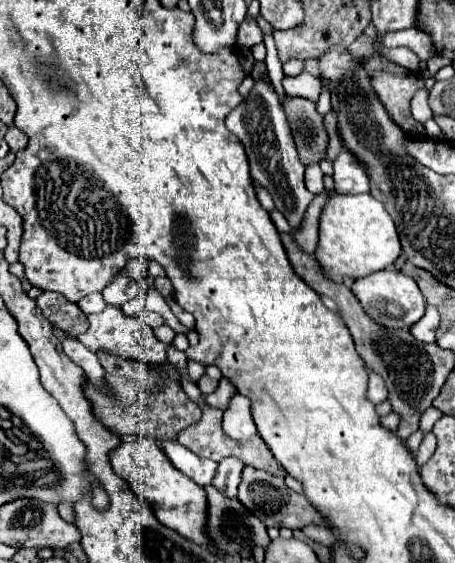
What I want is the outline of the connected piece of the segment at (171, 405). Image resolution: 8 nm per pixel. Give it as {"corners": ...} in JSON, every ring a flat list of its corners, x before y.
{"corners":[[98,353,104,369,106,369,106,383,110,389,114,389,114,395,108,397,92,387,86,391,88,399,92,401,94,413,100,417,100,421,110,427,118,435,138,435,138,433,148,433,150,437,156,439,176,439,176,435,198,423,200,421,200,407,182,391,180,387,180,373,176,371,174,365,166,365,164,371,164,389,156,395,148,395,140,389,140,383,136,379,136,373,140,373,144,367,138,361,126,361,110,353]]}

